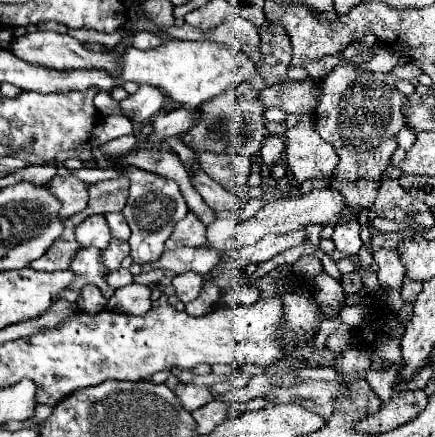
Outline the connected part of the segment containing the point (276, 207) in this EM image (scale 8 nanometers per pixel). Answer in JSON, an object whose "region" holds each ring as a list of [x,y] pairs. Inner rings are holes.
{"region":[[[324,187],[324,189],[314,189],[308,195],[300,195],[300,197],[292,197],[292,199],[278,199],[278,201],[266,203],[248,221],[236,221],[234,217],[226,217],[226,213],[220,213],[218,219],[212,225],[208,225],[208,231],[206,231],[206,237],[210,241],[208,247],[222,253],[226,247],[234,249],[234,247],[254,245],[268,233],[292,233],[292,231],[306,227],[308,223],[338,225],[338,223],[344,223],[346,209],[350,209],[350,207],[348,207],[344,195],[332,187]]]}

